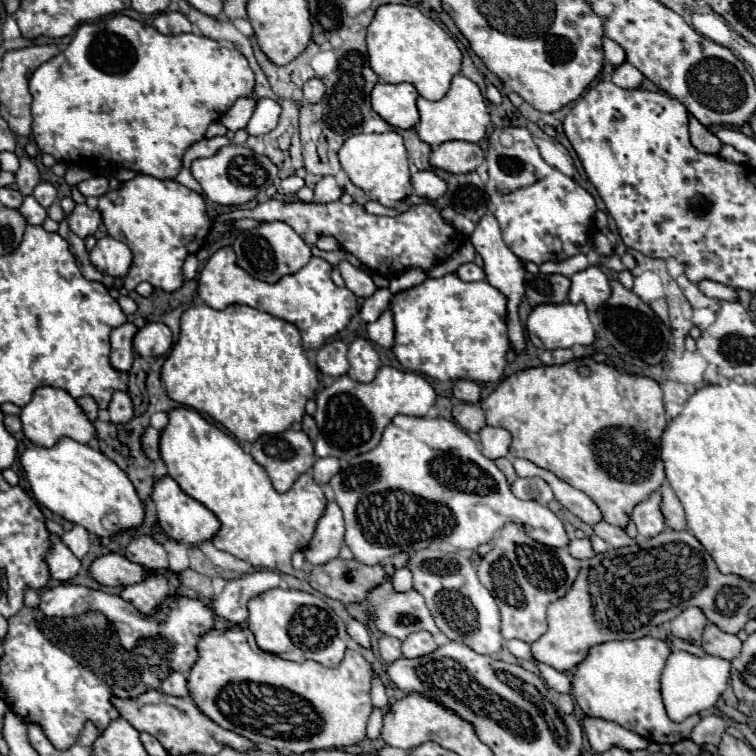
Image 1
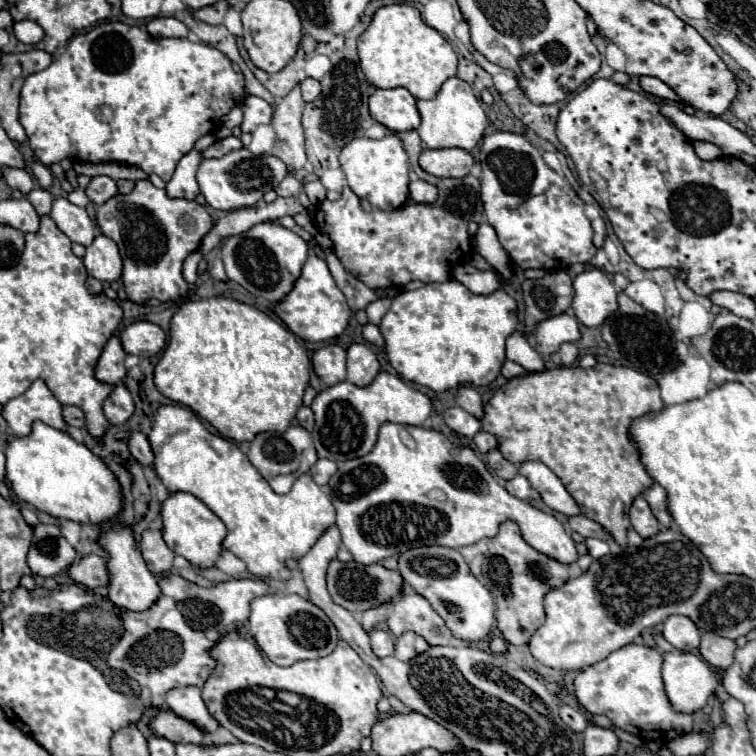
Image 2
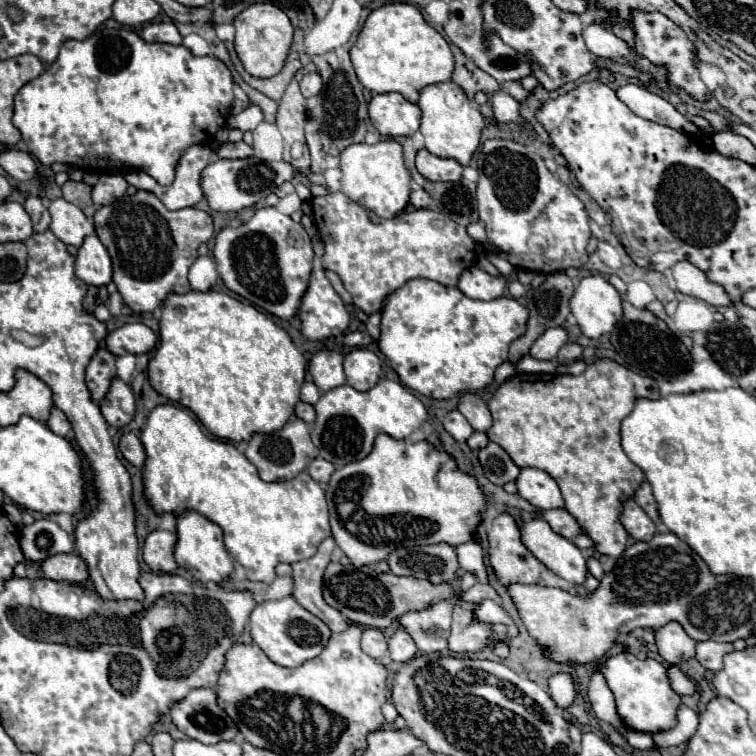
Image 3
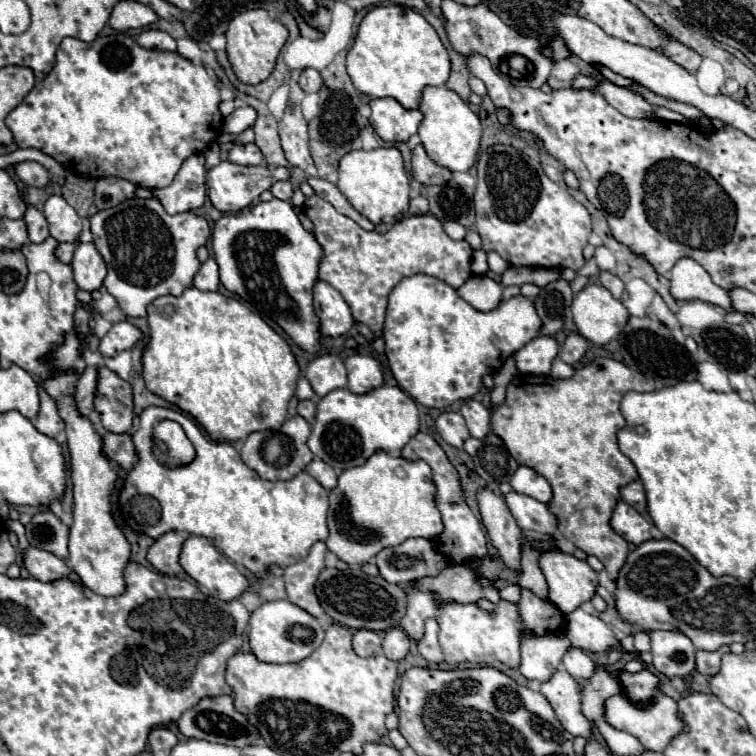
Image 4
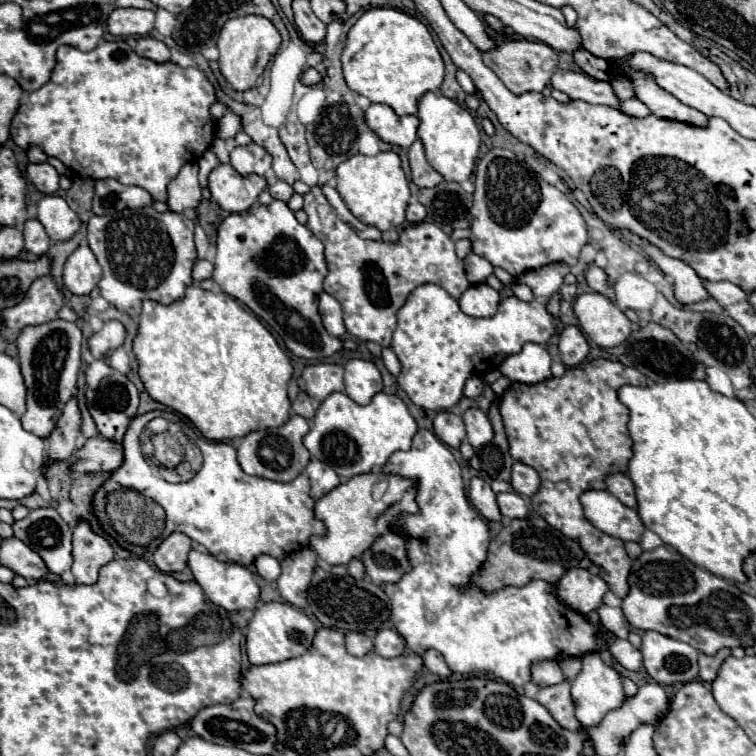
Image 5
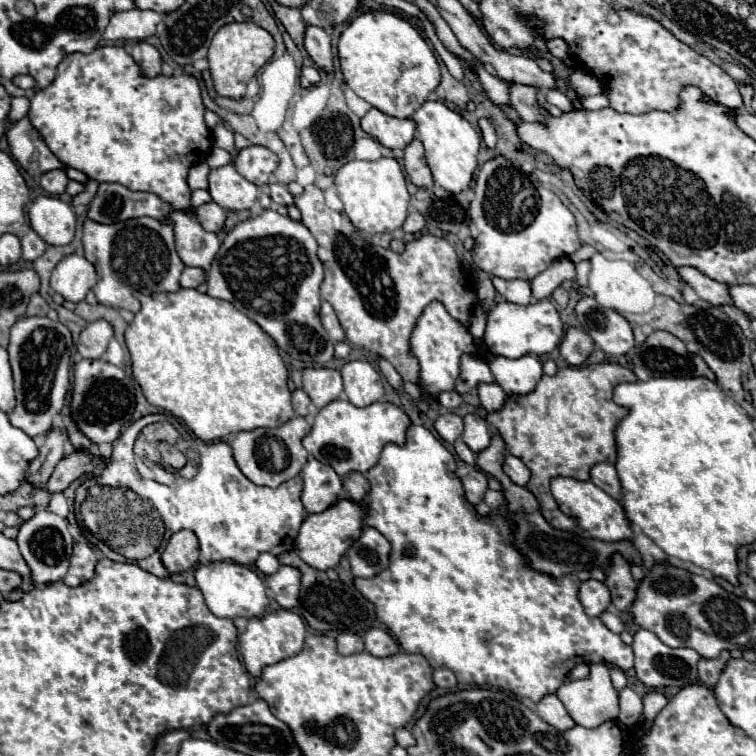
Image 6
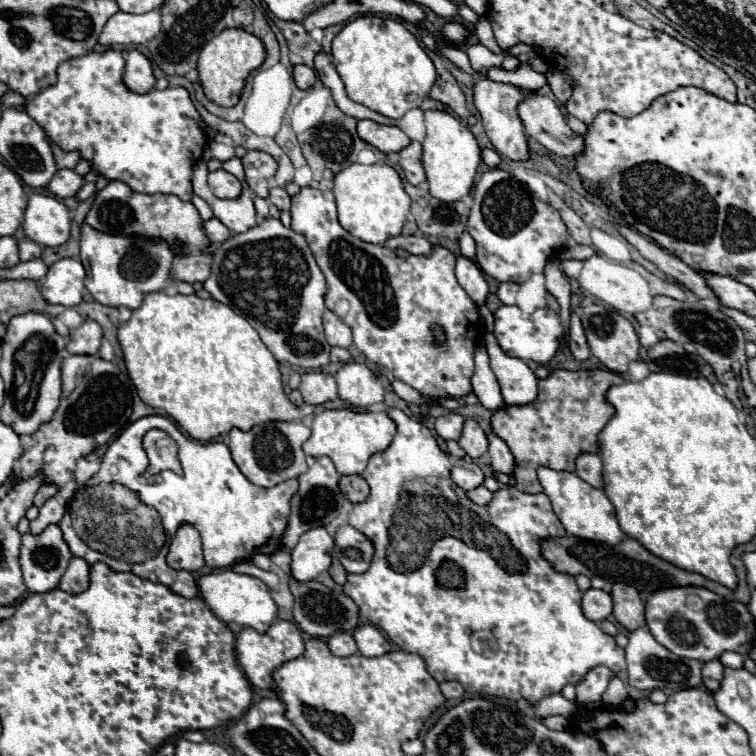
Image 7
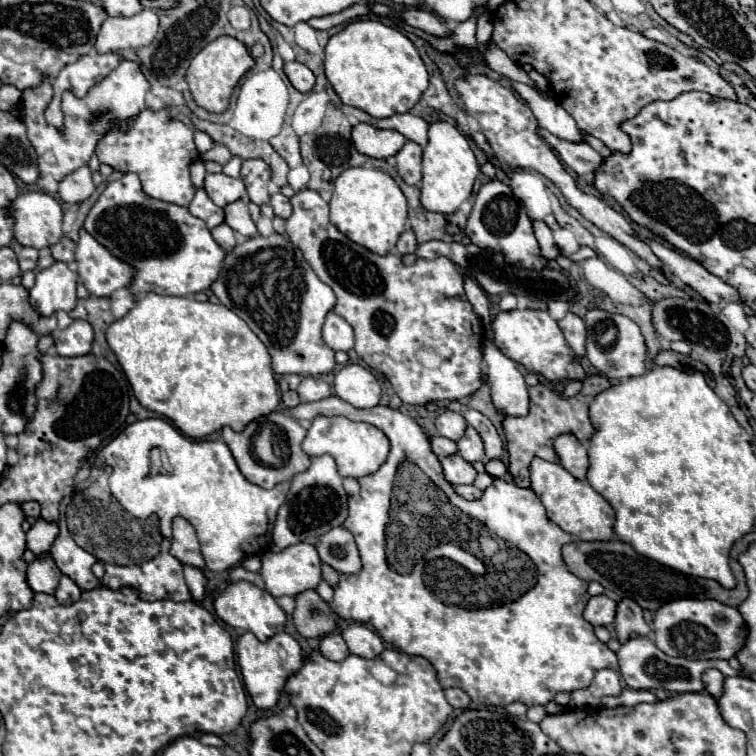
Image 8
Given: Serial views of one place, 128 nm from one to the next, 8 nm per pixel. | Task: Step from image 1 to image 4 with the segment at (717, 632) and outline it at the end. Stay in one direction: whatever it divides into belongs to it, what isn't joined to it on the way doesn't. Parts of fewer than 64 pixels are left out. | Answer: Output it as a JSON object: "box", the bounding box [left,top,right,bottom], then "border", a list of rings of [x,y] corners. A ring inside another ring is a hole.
{"box":[696,646,730,676],"border":[[[722,646],[720,650],[716,652],[708,652],[708,650],[698,650],[696,652],[696,668],[700,674],[710,674],[714,676],[718,670],[720,670],[720,658],[722,654],[730,652],[728,646]]]}

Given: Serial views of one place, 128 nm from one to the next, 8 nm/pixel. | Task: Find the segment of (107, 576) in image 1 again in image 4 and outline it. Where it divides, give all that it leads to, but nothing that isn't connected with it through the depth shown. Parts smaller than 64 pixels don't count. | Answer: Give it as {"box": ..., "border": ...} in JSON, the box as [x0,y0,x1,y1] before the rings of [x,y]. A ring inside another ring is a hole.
{"box":[26,548,72,582],"border":[[[28,548],[26,550],[26,568],[36,580],[42,582],[52,582],[58,578],[66,578],[72,568],[66,564],[66,560],[60,560],[58,556],[52,556],[52,552],[38,550],[38,548]]]}

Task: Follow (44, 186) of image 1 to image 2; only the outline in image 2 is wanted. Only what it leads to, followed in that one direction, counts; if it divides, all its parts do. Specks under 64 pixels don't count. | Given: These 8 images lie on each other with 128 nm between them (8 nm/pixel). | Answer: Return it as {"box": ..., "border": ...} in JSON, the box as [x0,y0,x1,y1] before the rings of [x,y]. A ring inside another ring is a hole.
{"box":[28,188,54,216],"border":[[[34,188],[34,190],[28,194],[28,200],[30,200],[32,206],[36,208],[36,212],[38,212],[40,216],[44,216],[44,214],[50,212],[54,198],[52,198],[52,194],[50,194],[48,190],[44,190],[44,188]]]}

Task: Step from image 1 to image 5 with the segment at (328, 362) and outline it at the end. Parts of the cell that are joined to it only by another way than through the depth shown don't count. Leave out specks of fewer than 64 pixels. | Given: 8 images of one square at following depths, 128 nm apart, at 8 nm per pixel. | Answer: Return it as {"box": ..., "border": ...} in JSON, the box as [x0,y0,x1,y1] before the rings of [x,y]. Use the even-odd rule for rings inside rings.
{"box":[302,364,344,402],"border":[[[310,364],[304,368],[302,378],[306,380],[306,392],[314,400],[322,402],[332,392],[344,392],[344,368],[338,364]]]}

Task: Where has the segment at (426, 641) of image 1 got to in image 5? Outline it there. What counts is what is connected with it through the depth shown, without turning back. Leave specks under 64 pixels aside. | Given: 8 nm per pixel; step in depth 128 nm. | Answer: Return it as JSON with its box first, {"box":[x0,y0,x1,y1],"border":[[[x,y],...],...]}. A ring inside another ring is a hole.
{"box":[374,630,406,658],"border":[[[380,630],[374,638],[374,652],[384,658],[396,658],[406,652],[404,638],[396,630]]]}

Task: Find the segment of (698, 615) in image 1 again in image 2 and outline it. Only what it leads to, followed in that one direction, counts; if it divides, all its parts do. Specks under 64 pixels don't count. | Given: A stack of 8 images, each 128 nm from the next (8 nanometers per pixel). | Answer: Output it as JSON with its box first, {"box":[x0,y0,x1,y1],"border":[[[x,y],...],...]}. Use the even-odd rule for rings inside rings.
{"box":[664,616,700,652],"border":[[[670,616],[664,622],[664,638],[682,652],[692,652],[700,646],[700,630],[688,616]]]}

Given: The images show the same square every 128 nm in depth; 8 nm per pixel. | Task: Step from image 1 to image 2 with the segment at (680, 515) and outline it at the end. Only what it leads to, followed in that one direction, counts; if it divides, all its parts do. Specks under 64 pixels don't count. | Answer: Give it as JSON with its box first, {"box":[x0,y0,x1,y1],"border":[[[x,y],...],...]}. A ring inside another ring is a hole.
{"box":[644,484,672,526],"border":[[[654,484],[650,490],[644,492],[644,498],[648,500],[654,516],[660,520],[660,524],[670,526],[672,524],[672,516],[668,512],[668,494],[660,484]]]}

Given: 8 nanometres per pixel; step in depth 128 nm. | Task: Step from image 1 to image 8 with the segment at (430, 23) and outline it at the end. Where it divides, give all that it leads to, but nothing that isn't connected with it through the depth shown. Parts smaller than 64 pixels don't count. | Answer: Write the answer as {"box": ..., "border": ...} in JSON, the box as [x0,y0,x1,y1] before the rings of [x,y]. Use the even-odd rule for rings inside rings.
{"box":[324,20,428,118],"border":[[[356,20],[334,34],[324,48],[326,78],[344,104],[356,106],[374,118],[406,114],[428,88],[428,70],[416,46],[396,28],[380,20]]]}

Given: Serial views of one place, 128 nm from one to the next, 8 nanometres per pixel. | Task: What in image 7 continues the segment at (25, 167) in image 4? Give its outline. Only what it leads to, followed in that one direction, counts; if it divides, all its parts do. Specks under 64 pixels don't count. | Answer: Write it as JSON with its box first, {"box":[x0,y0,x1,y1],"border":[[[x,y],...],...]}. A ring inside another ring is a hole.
{"box":[48,168,84,198],"border":[[[64,168],[64,170],[58,170],[56,176],[50,180],[48,190],[58,198],[68,198],[68,196],[74,196],[82,184],[84,184],[82,176],[78,176],[74,170]]]}

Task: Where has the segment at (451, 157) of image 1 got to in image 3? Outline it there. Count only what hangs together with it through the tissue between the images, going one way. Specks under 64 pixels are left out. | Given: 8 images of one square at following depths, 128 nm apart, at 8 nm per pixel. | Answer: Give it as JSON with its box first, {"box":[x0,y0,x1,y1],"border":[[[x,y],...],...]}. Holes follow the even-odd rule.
{"box":[416,150,464,182],"border":[[[418,150],[416,168],[428,180],[450,180],[450,182],[460,180],[464,172],[464,166],[458,160],[440,158],[430,154],[428,150]]]}

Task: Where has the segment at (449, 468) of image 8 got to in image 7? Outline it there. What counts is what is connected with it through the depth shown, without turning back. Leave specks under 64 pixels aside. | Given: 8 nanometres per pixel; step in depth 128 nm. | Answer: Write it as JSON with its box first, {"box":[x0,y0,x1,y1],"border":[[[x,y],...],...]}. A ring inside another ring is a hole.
{"box":[452,458,484,492],"border":[[[460,458],[460,460],[454,462],[452,480],[454,480],[456,486],[460,486],[464,492],[470,492],[470,490],[482,486],[484,474],[482,474],[482,470],[472,462],[472,458]]]}

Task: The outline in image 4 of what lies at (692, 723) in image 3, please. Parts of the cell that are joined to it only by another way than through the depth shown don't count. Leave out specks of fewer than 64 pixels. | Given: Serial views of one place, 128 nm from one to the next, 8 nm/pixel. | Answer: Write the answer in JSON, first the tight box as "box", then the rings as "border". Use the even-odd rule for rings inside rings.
{"box":[563,648,684,752],"border":[[[570,648],[563,657],[563,664],[567,672],[575,678],[590,678],[596,672],[596,662],[578,648]],[[620,694],[610,696],[608,700],[604,700],[604,716],[614,728],[636,736],[641,744],[644,744],[644,748],[654,752],[664,752],[664,748],[668,746],[668,740],[684,732],[684,720],[680,720],[680,714],[676,712],[676,700],[668,698],[666,694],[658,694],[648,708],[638,708],[632,702],[628,702],[626,696],[620,696]]]}

